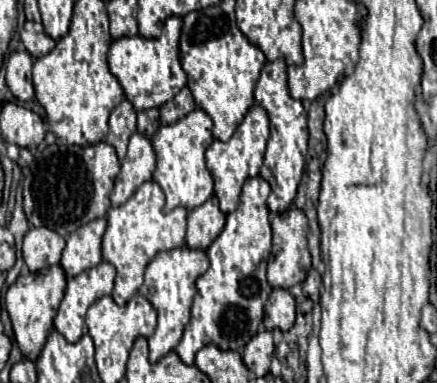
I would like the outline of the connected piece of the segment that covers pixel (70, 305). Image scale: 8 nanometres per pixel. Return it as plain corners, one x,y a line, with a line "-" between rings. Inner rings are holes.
100,262
82,274
68,278
64,300
54,318
54,328
68,340
78,342
86,332
84,316
86,310
102,296
110,294
114,288
116,268
110,262

